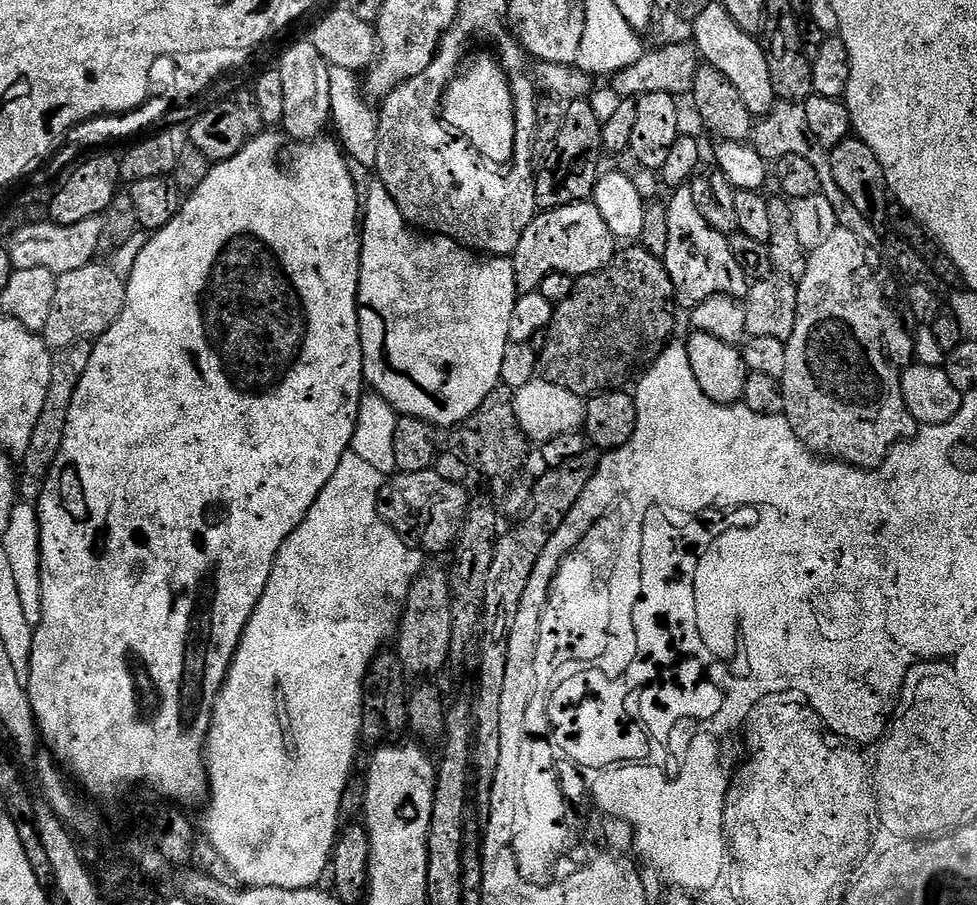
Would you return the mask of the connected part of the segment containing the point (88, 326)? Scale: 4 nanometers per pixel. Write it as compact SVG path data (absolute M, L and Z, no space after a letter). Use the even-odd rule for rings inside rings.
M93 262L86 267L61 273L57 277L54 301L42 333L45 345L54 352L61 351L79 340L94 340L113 325L124 309L123 277L111 265Z

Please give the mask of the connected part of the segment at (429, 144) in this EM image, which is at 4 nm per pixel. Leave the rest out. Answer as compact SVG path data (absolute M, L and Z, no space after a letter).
M448 44L444 52L434 53L430 66L426 66L422 74L405 80L384 97L378 108L376 122L378 158L374 172L413 229L427 230L437 236L451 236L457 244L474 252L508 258L515 252L526 226L530 226L530 222L538 215L536 197L529 194L529 185L527 188L523 184L519 173L505 170L501 165L490 162L490 158L482 158L470 141L445 125L440 115L440 101L444 98L444 89L460 71L464 59L460 44Z

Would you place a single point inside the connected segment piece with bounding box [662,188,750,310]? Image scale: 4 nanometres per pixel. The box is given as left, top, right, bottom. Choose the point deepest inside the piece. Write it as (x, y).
(721, 274)

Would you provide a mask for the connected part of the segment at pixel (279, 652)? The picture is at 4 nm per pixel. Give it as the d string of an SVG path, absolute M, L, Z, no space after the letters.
M346 454L338 462L338 470L334 470L334 474L330 478L330 482L326 482L326 486L322 490L322 494L318 494L318 498L314 502L314 506L310 506L310 510L302 518L302 522L290 534L290 538L286 538L284 545L278 550L276 561L272 567L270 578L266 582L266 590L262 594L262 598L258 602L258 606L252 612L251 618L248 619L248 625L244 627L244 633L240 639L240 644L236 648L236 653L232 656L232 661L228 667L228 673L224 679L223 684L220 686L219 692L216 693L214 699L210 704L210 719L208 722L208 735L204 741L204 763L206 765L206 797L208 796L208 809L204 812L204 831L203 835L207 841L212 844L212 849L217 853L219 859L233 872L234 875L240 879L240 882L320 882L320 879L325 879L326 873L330 868L330 861L332 858L332 850L336 845L336 837L338 833L338 825L336 826L336 819L340 816L340 803L344 800L344 787L348 784L348 775L352 772L352 763L356 760L356 740L361 739L360 735L360 717L362 709L360 707L364 704L366 693L364 691L364 675L368 669L368 664L372 661L372 657L377 655L385 647L384 639L391 637L397 631L398 621L402 611L402 605L408 592L412 589L412 584L421 572L425 571L426 559L425 553L419 547L411 546L408 544L391 528L388 524L383 524L380 521L380 516L376 513L376 491L379 490L383 484L386 484L386 476L374 470L373 466L365 462L363 458L358 458L353 454Z

